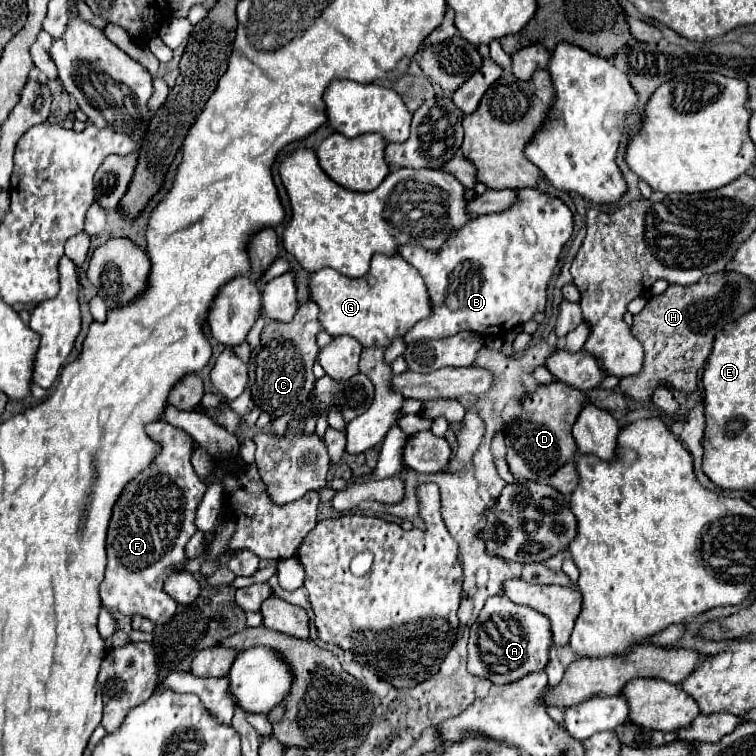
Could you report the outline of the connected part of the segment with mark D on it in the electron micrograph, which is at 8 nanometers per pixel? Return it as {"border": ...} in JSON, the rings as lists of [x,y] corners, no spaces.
{"border":[[[560,381],[538,385],[532,393],[526,393],[522,399],[522,413],[504,427],[504,443],[508,449],[506,461],[516,479],[546,481],[558,467],[574,459],[578,449],[572,437],[572,425],[576,423],[586,397],[584,391],[562,385]]]}

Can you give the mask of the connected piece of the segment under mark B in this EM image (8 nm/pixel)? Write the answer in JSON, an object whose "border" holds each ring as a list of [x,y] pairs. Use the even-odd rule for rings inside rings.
{"border":[[[518,189],[514,207],[502,213],[486,215],[478,225],[466,223],[462,229],[454,231],[436,253],[420,245],[400,245],[398,253],[420,271],[432,305],[430,315],[418,321],[410,333],[406,333],[406,343],[452,337],[460,331],[476,331],[484,337],[496,337],[516,325],[524,325],[536,311],[544,311],[548,281],[554,273],[564,243],[572,235],[572,229],[572,211],[558,197],[538,189]]]}

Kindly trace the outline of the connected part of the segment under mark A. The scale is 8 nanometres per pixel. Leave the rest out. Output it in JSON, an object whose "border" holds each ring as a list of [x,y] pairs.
{"border":[[[494,595],[486,601],[476,623],[470,627],[468,639],[468,671],[472,675],[490,679],[492,683],[510,683],[526,673],[540,671],[548,663],[548,649],[552,645],[550,621],[528,605],[516,605],[504,595]]]}

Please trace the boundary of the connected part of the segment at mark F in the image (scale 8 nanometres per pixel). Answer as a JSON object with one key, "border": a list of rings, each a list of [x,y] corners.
{"border":[[[154,421],[146,425],[146,435],[160,445],[160,451],[150,469],[138,473],[114,503],[106,535],[108,567],[100,585],[100,599],[106,609],[118,609],[128,617],[140,613],[156,625],[162,625],[176,611],[176,601],[162,591],[162,585],[164,579],[174,573],[174,563],[186,563],[184,547],[196,533],[194,515],[206,485],[188,461],[194,449],[188,433]]]}

